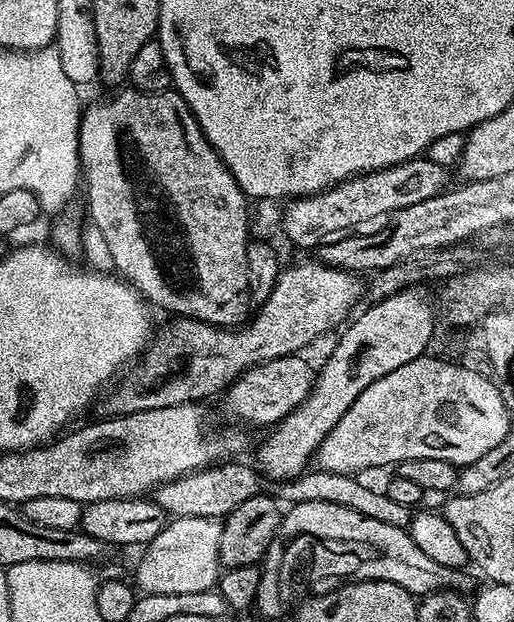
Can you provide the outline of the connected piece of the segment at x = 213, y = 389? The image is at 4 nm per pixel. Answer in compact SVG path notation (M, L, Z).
M321 261L313 262L294 263L287 271L286 268L279 270L276 285L270 296L257 308L258 320L251 327L216 327L212 323L202 323L199 319L189 317L178 317L170 321L174 323L168 324L162 332L157 332L152 349L141 356L140 362L133 368L135 371L110 396L105 396L105 414L113 417L140 413L144 409L168 409L172 405L202 403L212 398L217 391L218 394L225 392L226 388L249 367L257 367L264 361L272 361L285 355L299 354L310 341L315 341L321 335L331 334L336 329L333 327L341 328L351 318L350 310L358 302L363 302L363 280L358 280L361 278L355 272L330 267Z

